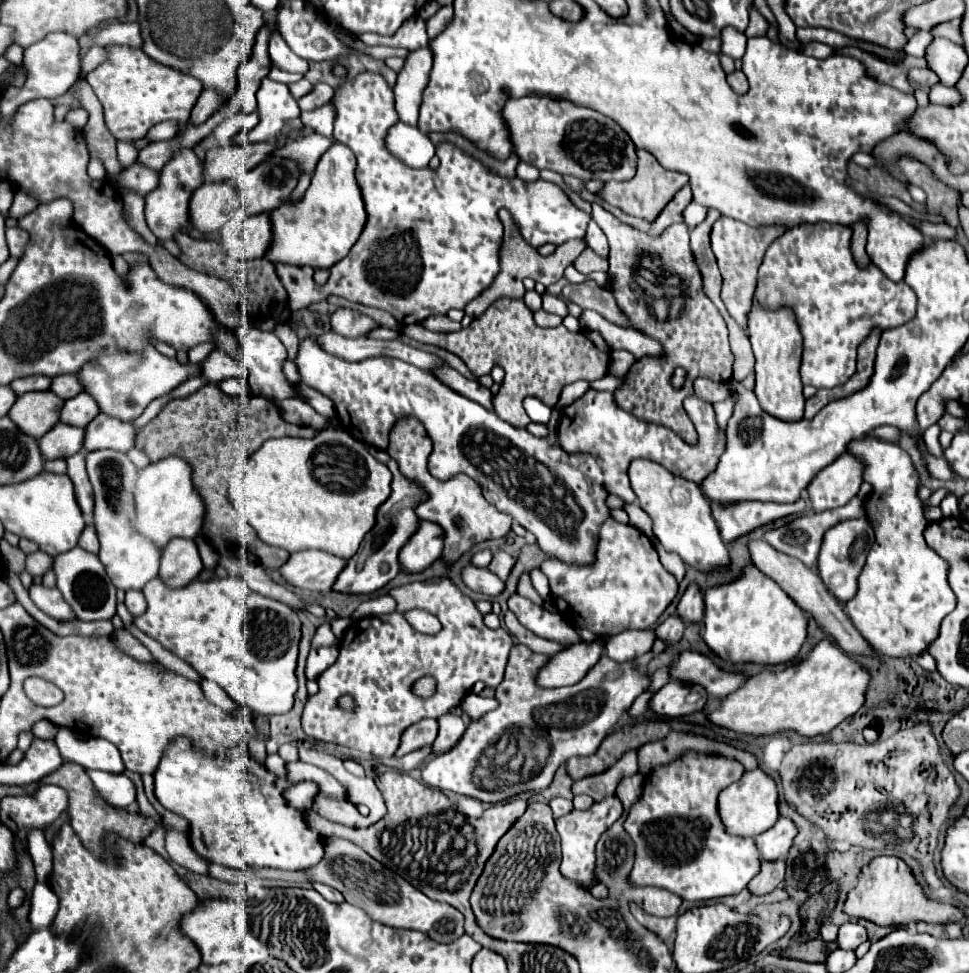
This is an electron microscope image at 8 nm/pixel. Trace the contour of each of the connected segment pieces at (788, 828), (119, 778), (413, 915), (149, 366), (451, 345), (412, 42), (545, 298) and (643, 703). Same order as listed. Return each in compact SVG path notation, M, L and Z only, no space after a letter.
M778 819L772 829L754 837L754 843L758 845L758 851L764 861L776 861L778 857L788 855L794 837L796 837L796 825L790 819Z
M88 771L94 787L110 805L116 807L130 807L136 801L136 789L132 781L124 773L106 773L106 771Z
M340 837L326 839L326 857L306 871L310 881L326 883L338 891L342 891L344 899L350 905L364 909L374 921L382 925L390 925L394 929L414 929L426 933L430 939L438 943L450 943L464 935L464 917L450 905L432 901L418 893L410 883L406 883L400 875L392 873L380 861L370 857L364 849L354 845L352 841Z
M146 345L140 353L130 353L124 349L104 349L94 361L88 361L78 371L78 381L82 381L84 393L90 393L100 407L100 413L118 417L120 421L134 421L146 405L170 393L184 381L202 373L202 363L180 363L178 359L166 357L152 345Z
M510 297L494 301L494 305L490 305L480 317L456 333L434 333L420 323L404 325L402 333L418 343L436 345L458 355L474 375L486 375L494 365L500 365L506 375L494 397L494 413L514 427L530 423L522 407L524 397L538 397L548 407L554 407L566 385L574 381L602 379L602 355L608 353L608 343L596 331L582 329L572 333L564 325L538 329L532 319L532 311L524 305L524 301L510 301Z
M410 17L410 21L402 23L402 29L394 33L392 37L382 37L376 33L364 33L360 37L366 45L388 45L388 47L404 47L409 51L422 49L428 45L428 33L426 33L426 21L422 17Z
M548 291L542 295L542 307L544 307L548 313L558 313L560 317L566 317L566 315L568 315L568 311L566 311L566 301L560 299L560 297L556 297L556 295L552 295L552 293L548 293Z
M642 693L636 698L632 706L628 709L627 713L629 716L637 717L640 714L646 712L648 703L655 693Z

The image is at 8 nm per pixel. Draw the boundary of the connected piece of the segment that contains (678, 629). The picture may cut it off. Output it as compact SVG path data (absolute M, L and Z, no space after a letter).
M670 615L662 625L656 625L654 633L656 633L656 639L666 641L670 647L674 647L682 637L684 627L686 627L686 623L678 615Z

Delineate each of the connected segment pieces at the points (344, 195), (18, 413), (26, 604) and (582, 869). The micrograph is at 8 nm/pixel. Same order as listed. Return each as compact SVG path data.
M334 141L334 145L320 157L304 197L288 199L284 205L270 211L272 243L266 251L266 259L270 263L330 269L336 261L348 255L366 223L364 201L354 179L354 167L354 153L340 141Z
M52 391L24 393L16 399L8 417L14 421L14 425L18 425L18 429L22 429L22 433L40 439L58 423L62 403L64 401Z
M8 573L6 577L8 585L14 589L16 593L16 599L18 603L30 613L30 617L34 617L40 625L44 625L46 629L50 629L52 633L64 637L64 635L82 635L82 637L106 637L114 631L112 623L110 621L68 621L68 623L60 623L60 621L54 621L52 617L48 617L46 613L42 613L28 597L28 591L22 587L20 579L16 573Z
M606 797L600 803L594 803L588 811L570 811L568 815L556 819L556 829L562 839L562 875L578 881L586 890L590 890L596 881L592 881L592 867L596 861L594 847L600 839L600 831L606 831L622 815L622 803L616 797Z

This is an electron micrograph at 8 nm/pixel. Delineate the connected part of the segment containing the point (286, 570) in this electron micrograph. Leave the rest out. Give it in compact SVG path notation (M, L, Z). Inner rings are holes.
M302 551L290 555L290 559L280 567L280 575L286 583L298 589L326 593L330 591L344 565L344 559L334 557L330 553Z

